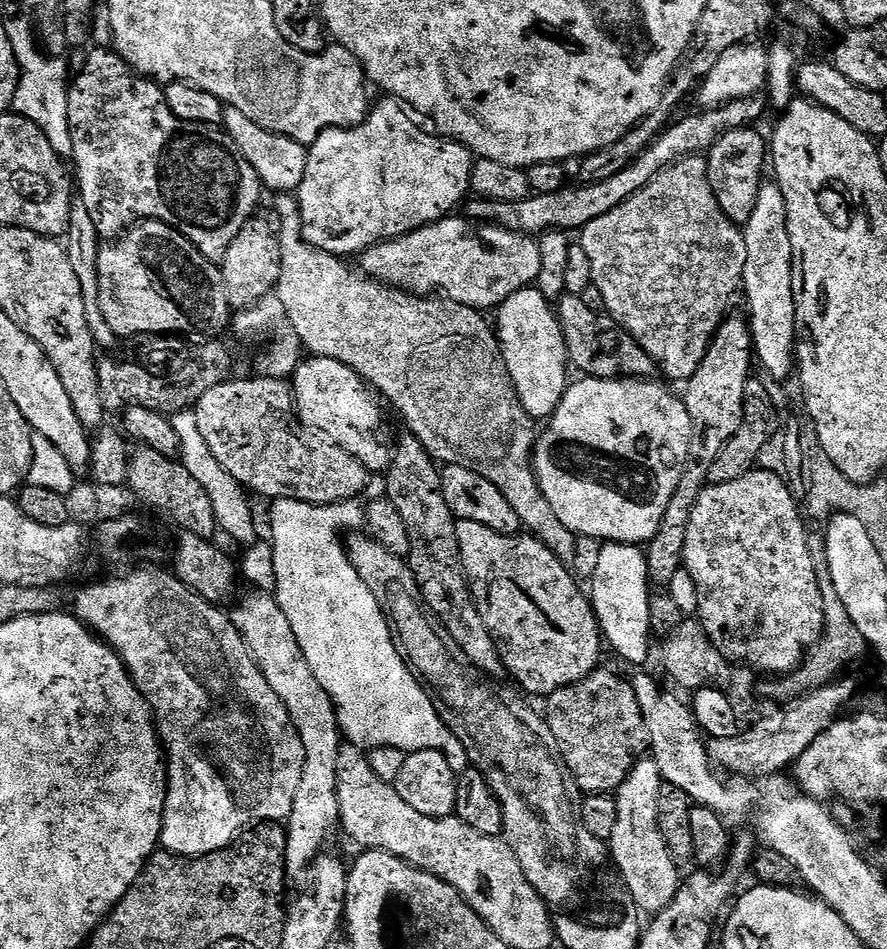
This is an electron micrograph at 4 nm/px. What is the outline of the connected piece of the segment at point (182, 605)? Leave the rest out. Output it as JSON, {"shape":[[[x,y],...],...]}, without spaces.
{"shape":[[[140,566],[135,570],[125,571],[128,572],[125,576],[116,576],[113,580],[104,580],[101,584],[92,584],[89,588],[82,589],[76,596],[74,614],[119,654],[138,690],[152,708],[156,730],[160,734],[160,742],[168,766],[168,797],[164,807],[164,826],[160,831],[160,844],[163,851],[181,858],[205,856],[216,852],[219,848],[228,848],[231,844],[237,843],[242,834],[247,833],[253,826],[260,826],[265,822],[287,821],[294,806],[294,794],[298,794],[298,782],[302,782],[302,766],[306,758],[306,750],[302,750],[302,738],[298,738],[298,730],[294,730],[294,722],[282,698],[278,698],[278,694],[270,690],[270,682],[266,682],[258,662],[252,657],[252,651],[248,649],[244,635],[232,624],[231,615],[227,611],[223,612],[225,610],[223,607],[203,600],[171,571],[159,572],[156,568],[159,567]]]}

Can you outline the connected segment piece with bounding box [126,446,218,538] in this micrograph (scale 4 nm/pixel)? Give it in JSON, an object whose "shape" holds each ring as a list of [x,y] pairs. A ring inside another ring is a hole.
{"shape":[[[140,446],[131,453],[127,486],[133,490],[137,501],[149,504],[152,508],[165,508],[168,516],[177,524],[177,529],[193,532],[205,538],[217,535],[218,525],[214,514],[214,502],[190,470],[179,460],[158,454],[158,450]]]}

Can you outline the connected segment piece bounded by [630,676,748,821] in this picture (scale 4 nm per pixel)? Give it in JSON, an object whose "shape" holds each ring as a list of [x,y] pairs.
{"shape":[[[648,676],[631,677],[630,683],[636,691],[638,705],[641,706],[645,718],[650,756],[658,766],[661,781],[678,786],[678,790],[686,790],[693,802],[716,811],[720,817],[729,821],[742,819],[748,812],[748,792],[744,788],[735,792],[720,781],[721,773],[714,767],[712,757],[708,755],[708,746],[697,727],[693,709],[668,692],[660,693],[659,686]]]}

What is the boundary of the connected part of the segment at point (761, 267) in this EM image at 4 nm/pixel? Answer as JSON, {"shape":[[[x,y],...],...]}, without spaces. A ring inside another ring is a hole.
{"shape":[[[776,182],[760,186],[758,206],[750,222],[743,225],[746,242],[746,270],[742,281],[742,296],[748,299],[752,311],[750,325],[755,359],[776,380],[784,380],[794,372],[796,351],[796,295],[792,285],[792,247],[790,230],[786,226],[786,198]]]}

